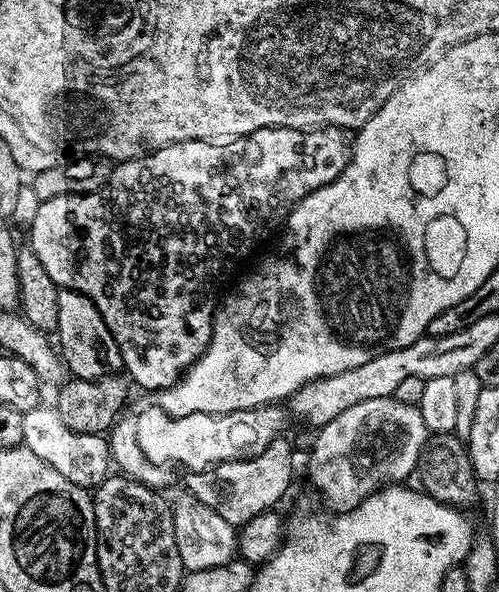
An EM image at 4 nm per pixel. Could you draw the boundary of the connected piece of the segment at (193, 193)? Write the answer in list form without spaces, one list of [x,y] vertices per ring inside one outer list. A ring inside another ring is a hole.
[[[263,128],[254,130],[245,136],[237,136],[234,140],[209,142],[206,140],[191,140],[167,144],[157,152],[139,156],[133,160],[121,160],[113,167],[110,178],[97,192],[86,194],[66,194],[62,198],[41,200],[38,214],[27,229],[30,246],[34,254],[38,254],[38,262],[46,269],[46,274],[54,278],[61,290],[80,292],[102,314],[110,334],[114,334],[114,342],[120,347],[120,357],[124,363],[123,371],[133,385],[145,388],[149,394],[161,392],[175,384],[188,367],[206,350],[212,337],[212,318],[216,314],[217,301],[211,300],[215,294],[220,279],[236,264],[239,256],[248,256],[276,227],[283,225],[288,219],[288,213],[306,194],[334,182],[338,174],[348,165],[352,156],[352,140],[349,133],[342,128],[322,128],[319,130],[301,130],[299,128]]]

